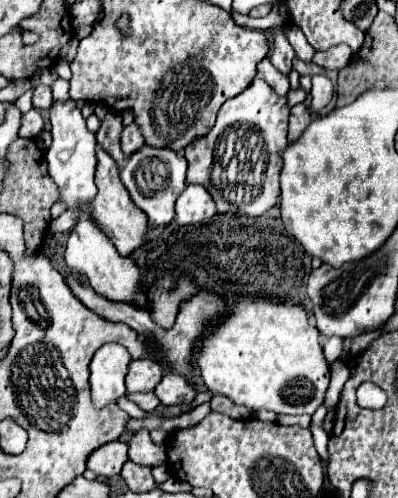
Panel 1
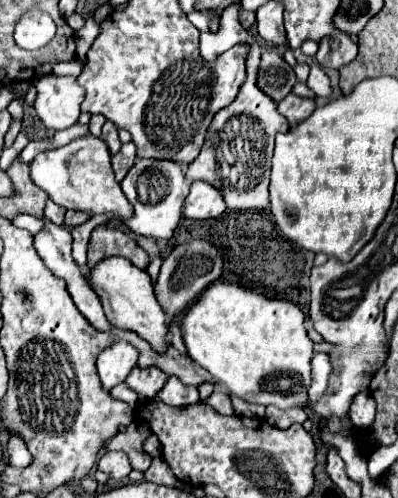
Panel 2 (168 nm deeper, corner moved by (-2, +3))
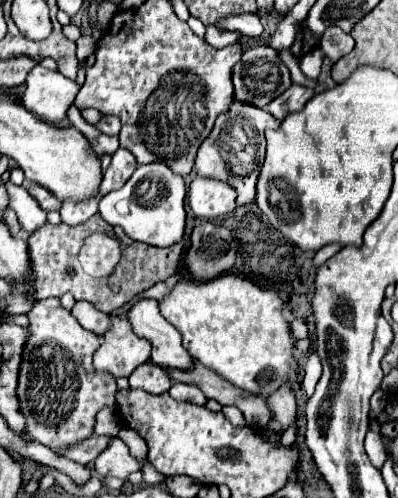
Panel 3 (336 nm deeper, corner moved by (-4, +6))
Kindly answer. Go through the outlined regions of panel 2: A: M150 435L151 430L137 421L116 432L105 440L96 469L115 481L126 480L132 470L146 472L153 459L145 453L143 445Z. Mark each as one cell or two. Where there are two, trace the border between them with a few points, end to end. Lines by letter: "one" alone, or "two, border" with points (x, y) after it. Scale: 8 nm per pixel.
A: two, border (102, 451), (105, 449), (121, 450), (128, 457), (130, 466), (133, 469)

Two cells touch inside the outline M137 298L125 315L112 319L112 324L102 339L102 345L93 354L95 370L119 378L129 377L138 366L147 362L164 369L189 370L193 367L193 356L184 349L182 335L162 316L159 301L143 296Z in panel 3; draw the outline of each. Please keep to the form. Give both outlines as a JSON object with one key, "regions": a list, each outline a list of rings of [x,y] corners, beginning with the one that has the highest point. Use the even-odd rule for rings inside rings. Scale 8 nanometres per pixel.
{"regions":[[[[143,296],[137,298],[125,318],[134,334],[150,341],[150,362],[164,369],[189,370],[193,367],[193,356],[184,349],[182,335],[162,316],[159,301]]],[[[125,315],[112,319],[101,344],[93,354],[97,372],[107,372],[114,378],[129,377],[138,366],[150,362],[150,341],[134,334]]]]}

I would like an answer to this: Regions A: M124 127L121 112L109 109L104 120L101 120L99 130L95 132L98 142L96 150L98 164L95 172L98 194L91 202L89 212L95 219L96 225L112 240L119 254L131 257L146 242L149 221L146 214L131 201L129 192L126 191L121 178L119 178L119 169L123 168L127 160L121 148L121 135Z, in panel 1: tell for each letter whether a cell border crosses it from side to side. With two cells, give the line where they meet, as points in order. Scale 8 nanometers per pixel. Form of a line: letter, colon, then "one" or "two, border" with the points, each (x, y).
A: two, border (98, 145), (115, 161), (119, 168)

